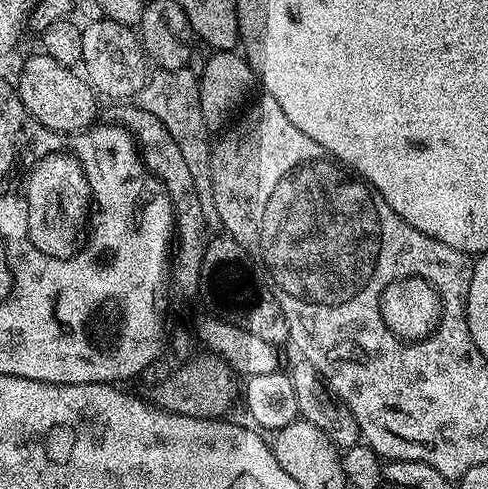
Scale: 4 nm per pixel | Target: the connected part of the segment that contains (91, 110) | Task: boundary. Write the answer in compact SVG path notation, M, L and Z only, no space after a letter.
M35 51L23 65L22 74L16 80L24 107L40 124L57 133L80 133L99 120L99 98L86 77L74 73L77 72L73 68L56 63L56 59L47 53Z

